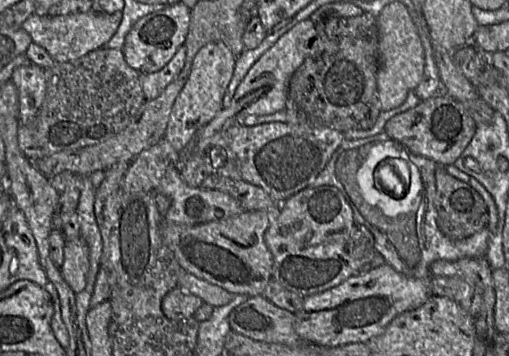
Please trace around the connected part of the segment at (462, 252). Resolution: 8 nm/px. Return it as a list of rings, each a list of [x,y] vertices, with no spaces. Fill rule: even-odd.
[[[382,132],[363,139],[345,139],[333,153],[324,170],[307,188],[320,186],[334,186],[337,188],[352,208],[355,223],[365,226],[373,234],[374,249],[384,257],[385,262],[407,277],[427,279],[431,277],[430,265],[436,260],[456,261],[462,258],[485,257],[490,236],[487,227],[462,240],[452,240],[441,232],[437,225],[434,205],[436,195],[435,170],[437,166],[431,159],[409,152],[404,146]],[[392,158],[405,160],[410,169],[410,183],[406,194],[402,198],[393,198],[383,190],[378,190],[375,186],[375,169],[383,160]]]

